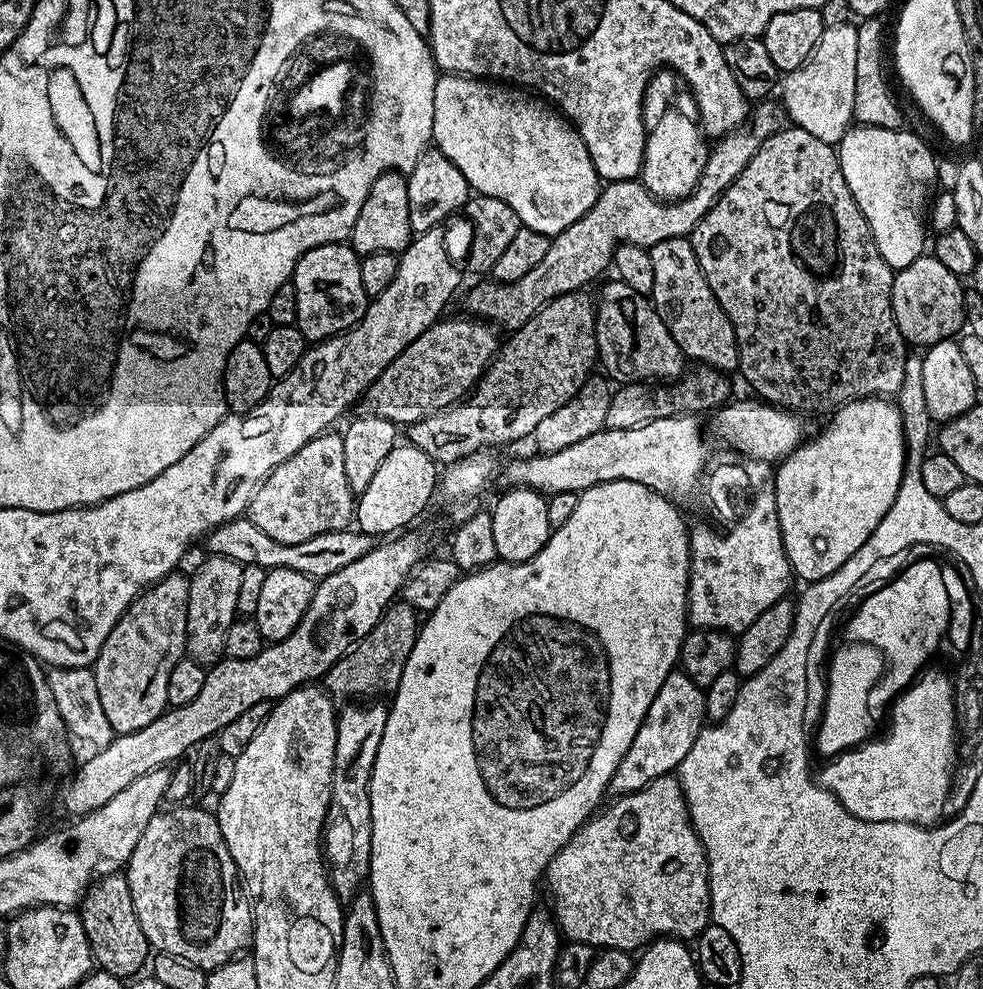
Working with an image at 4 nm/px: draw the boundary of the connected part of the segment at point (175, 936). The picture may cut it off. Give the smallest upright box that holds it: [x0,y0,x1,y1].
[126,806,252,970]

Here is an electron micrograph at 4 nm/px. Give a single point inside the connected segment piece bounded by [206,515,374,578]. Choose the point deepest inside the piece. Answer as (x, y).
(239, 540)

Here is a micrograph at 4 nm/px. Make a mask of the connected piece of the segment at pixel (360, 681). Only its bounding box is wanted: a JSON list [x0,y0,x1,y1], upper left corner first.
[322,602,421,698]

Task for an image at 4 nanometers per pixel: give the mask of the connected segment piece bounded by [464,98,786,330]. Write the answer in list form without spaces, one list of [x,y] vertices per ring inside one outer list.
[[[772,98],[759,101],[751,109],[746,126],[737,128],[735,132],[728,132],[711,145],[698,186],[694,186],[691,194],[675,202],[652,196],[639,179],[605,183],[590,211],[578,218],[578,222],[566,226],[566,230],[552,237],[552,245],[546,258],[542,258],[542,262],[538,262],[538,266],[534,266],[530,274],[518,278],[518,282],[474,285],[464,300],[465,306],[472,311],[469,313],[501,329],[504,327],[515,330],[534,318],[534,314],[538,314],[538,310],[546,307],[555,296],[581,291],[588,286],[584,284],[598,279],[604,271],[609,271],[612,268],[612,256],[619,244],[633,244],[651,250],[658,246],[658,242],[666,242],[666,238],[691,237],[698,222],[702,222],[702,218],[715,206],[720,195],[734,182],[734,178],[738,178],[738,174],[742,174],[742,170],[746,170],[746,162],[754,158],[758,146],[762,146],[762,142],[766,142],[770,134],[779,132],[785,124],[783,103]]]

